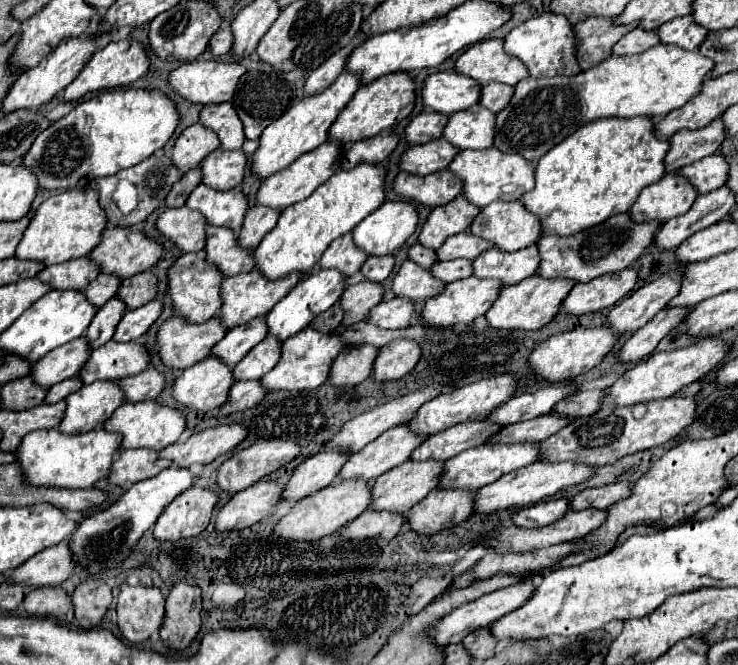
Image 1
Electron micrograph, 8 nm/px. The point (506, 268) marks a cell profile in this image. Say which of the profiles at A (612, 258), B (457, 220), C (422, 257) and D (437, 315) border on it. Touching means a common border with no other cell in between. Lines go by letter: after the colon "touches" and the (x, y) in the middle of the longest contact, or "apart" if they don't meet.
A: touches (539, 256)
B: apart
C: apart
D: touches (489, 277)

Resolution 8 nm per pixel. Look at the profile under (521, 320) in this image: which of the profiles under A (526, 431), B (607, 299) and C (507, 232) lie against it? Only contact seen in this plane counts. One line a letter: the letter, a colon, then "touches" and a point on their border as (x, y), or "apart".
A: apart
B: touches (566, 296)
C: apart

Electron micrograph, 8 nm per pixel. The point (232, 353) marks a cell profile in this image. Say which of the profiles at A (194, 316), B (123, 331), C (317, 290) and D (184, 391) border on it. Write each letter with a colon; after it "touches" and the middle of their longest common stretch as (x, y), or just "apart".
A: apart
B: apart
C: touches (266, 324)
D: touches (222, 361)

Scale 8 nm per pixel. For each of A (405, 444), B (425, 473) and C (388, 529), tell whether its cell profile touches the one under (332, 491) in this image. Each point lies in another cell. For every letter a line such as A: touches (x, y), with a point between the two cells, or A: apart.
A: touches (356, 476)
B: touches (371, 494)
C: touches (355, 518)

